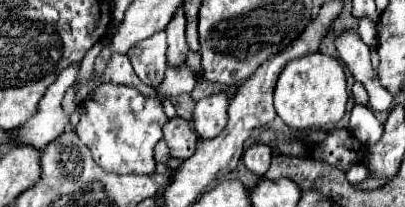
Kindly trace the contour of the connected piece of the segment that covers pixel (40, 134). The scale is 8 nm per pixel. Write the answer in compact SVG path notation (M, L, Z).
M70 64L60 72L56 82L48 88L46 96L42 98L38 114L18 128L16 144L32 144L42 148L62 134L64 126L68 124L68 116L62 112L62 96L70 86L74 86L78 70L80 64Z

